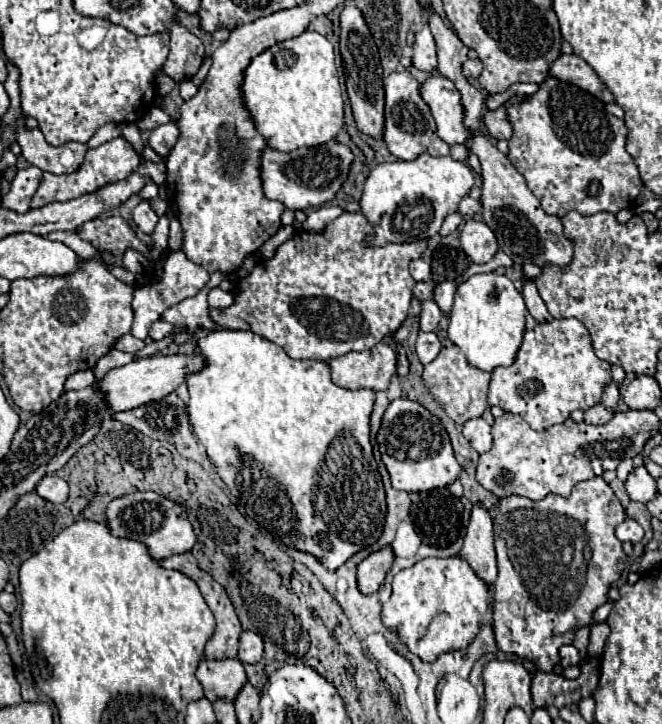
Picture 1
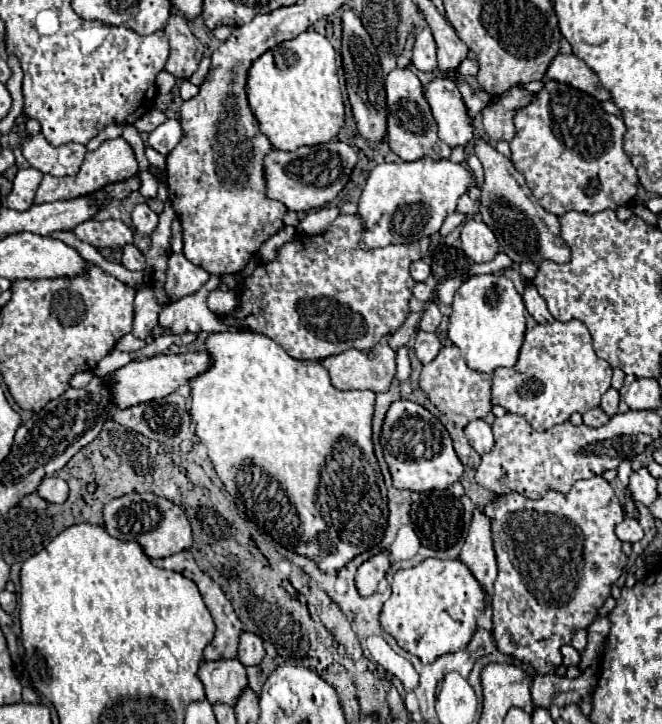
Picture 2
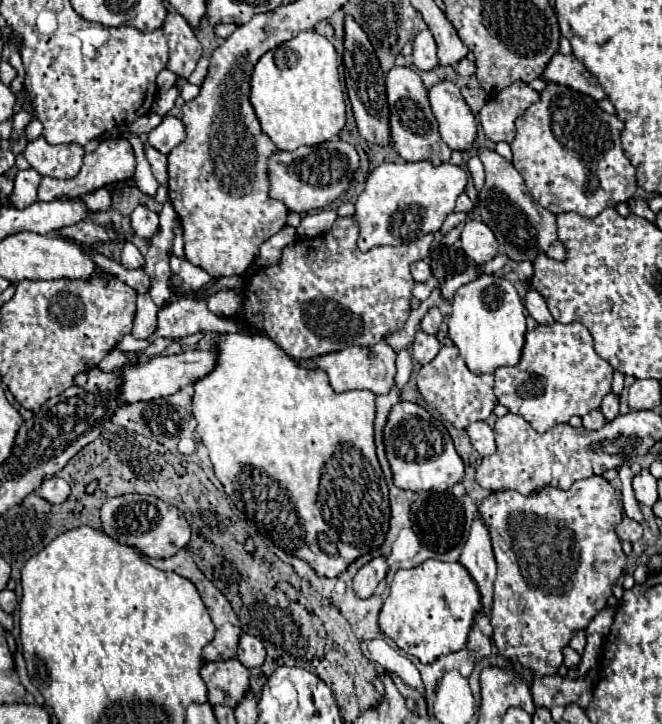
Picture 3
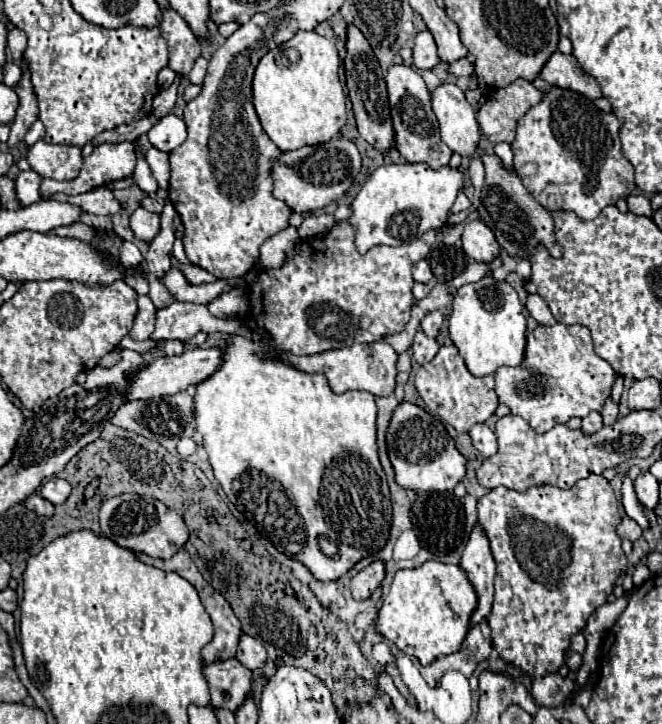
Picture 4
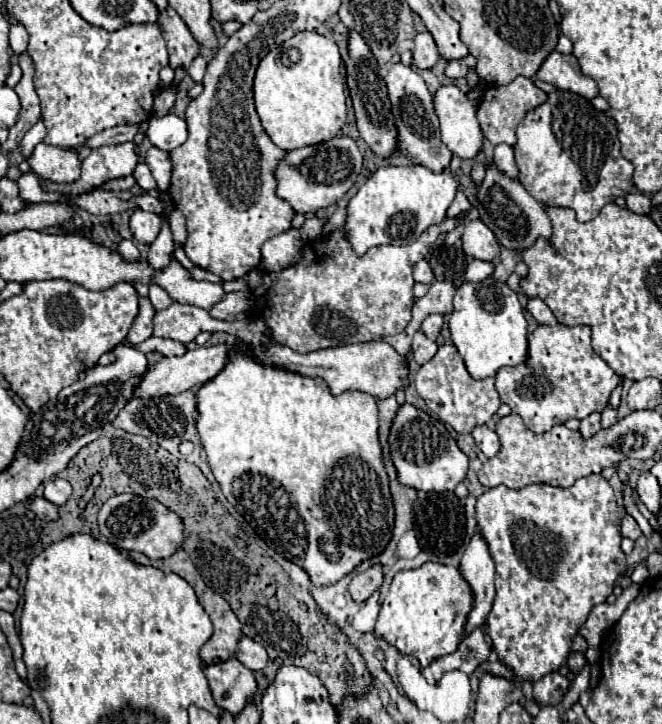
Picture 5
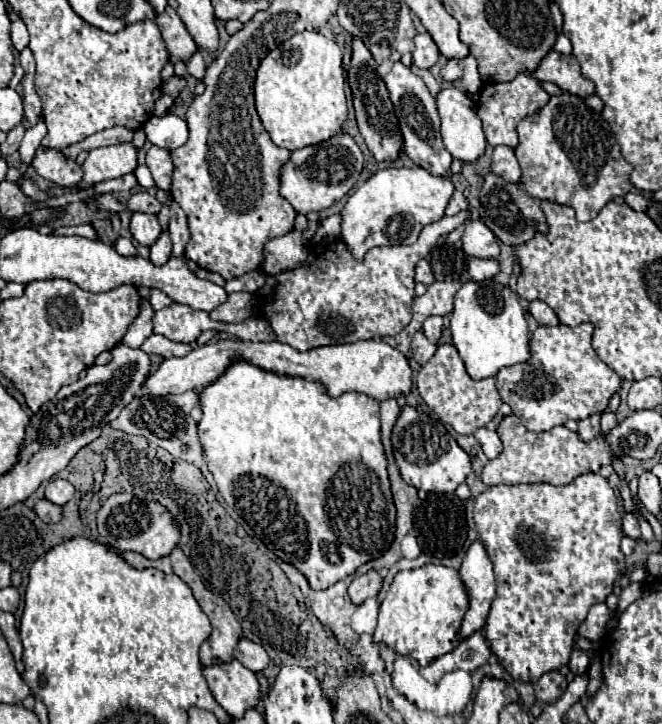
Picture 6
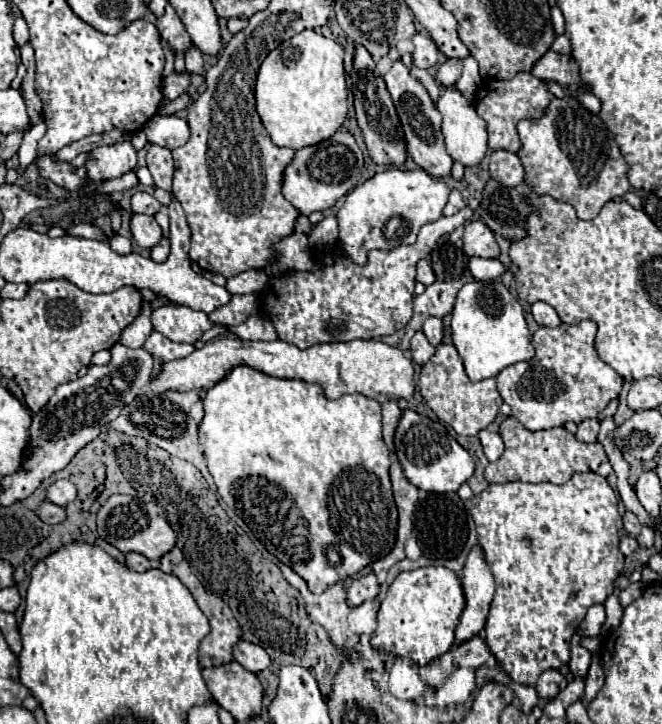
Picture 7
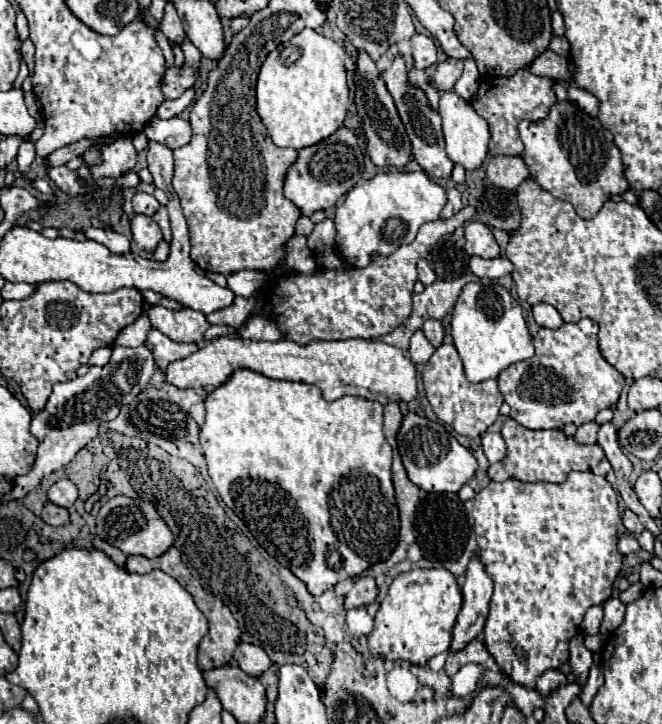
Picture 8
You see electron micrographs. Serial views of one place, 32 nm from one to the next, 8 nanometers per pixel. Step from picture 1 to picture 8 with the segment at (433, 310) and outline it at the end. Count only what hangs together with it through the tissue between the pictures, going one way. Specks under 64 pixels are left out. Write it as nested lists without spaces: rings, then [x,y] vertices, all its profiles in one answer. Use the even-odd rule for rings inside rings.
[[[426,320],[424,326],[422,326],[422,330],[424,330],[426,338],[430,340],[430,344],[434,348],[438,348],[442,344],[442,340],[444,340],[444,328],[442,328],[440,320]]]

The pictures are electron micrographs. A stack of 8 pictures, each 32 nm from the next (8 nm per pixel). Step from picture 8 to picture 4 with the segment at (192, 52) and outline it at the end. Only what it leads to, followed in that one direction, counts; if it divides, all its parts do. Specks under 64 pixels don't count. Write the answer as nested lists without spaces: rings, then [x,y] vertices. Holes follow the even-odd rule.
[[[198,58],[196,62],[194,62],[194,66],[192,66],[192,70],[190,70],[190,82],[192,84],[202,84],[202,78],[204,78],[204,74],[206,74],[206,60],[204,58]]]

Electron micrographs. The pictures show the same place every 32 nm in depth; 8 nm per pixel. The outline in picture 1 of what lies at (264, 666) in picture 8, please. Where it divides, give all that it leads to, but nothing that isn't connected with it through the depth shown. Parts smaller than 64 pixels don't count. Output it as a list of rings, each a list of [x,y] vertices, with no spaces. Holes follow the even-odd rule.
[[[242,632],[240,634],[240,648],[238,648],[238,660],[242,664],[256,664],[260,662],[264,654],[262,638],[254,632]]]

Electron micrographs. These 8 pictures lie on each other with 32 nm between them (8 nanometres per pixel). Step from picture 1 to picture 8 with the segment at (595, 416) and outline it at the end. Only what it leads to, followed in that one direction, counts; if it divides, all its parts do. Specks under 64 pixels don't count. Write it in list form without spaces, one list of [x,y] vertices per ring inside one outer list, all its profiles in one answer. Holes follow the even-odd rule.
[[[586,422],[578,428],[578,432],[574,434],[574,440],[578,444],[596,444],[596,434],[598,434],[598,426],[594,422]]]

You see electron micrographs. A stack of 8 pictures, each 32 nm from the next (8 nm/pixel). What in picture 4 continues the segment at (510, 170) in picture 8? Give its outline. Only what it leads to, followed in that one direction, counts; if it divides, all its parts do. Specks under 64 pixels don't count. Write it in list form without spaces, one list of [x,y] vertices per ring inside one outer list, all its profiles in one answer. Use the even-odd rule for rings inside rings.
[[[506,142],[496,144],[494,154],[500,158],[500,162],[502,162],[502,166],[504,166],[506,170],[514,170],[514,166],[512,166],[512,148],[510,148],[510,144],[506,144]]]

